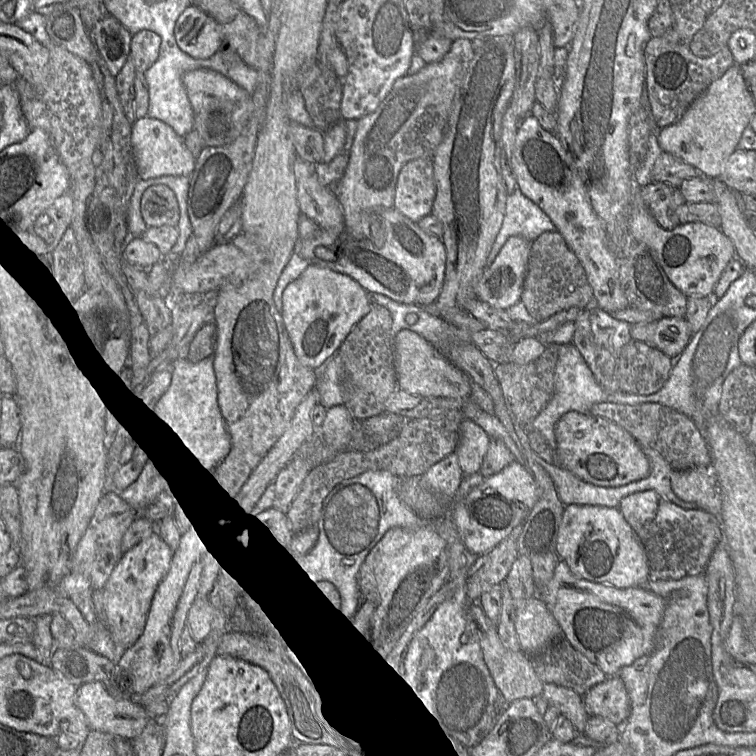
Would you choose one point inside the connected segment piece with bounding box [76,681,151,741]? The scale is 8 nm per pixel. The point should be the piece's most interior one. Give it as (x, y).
(125, 718)

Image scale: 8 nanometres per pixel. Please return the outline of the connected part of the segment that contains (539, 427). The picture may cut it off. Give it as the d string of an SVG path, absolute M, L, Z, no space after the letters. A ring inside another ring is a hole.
M573 343L559 344L557 346L558 358L555 368L554 393L546 407L532 421L529 427L531 430L539 431L547 440L550 447L556 450L555 427L561 417L569 411L589 413L591 407L600 402L615 402L626 404L642 404L646 402L646 396L626 395L620 392L606 391L597 381L594 373L588 367L583 355Z

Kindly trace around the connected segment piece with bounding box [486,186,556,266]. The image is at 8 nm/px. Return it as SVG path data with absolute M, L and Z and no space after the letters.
M517 186L507 195L504 219L490 250L486 266L492 264L509 237L521 236L532 242L543 232L554 230L556 227L550 217Z

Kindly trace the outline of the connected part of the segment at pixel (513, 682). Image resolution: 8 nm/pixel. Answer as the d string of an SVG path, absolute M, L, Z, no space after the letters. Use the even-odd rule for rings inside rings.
M471 603L469 612L476 626L476 634L485 663L503 699L511 703L522 698L535 699L540 696L544 683L533 669L529 656L522 651L511 651L503 645L497 634L496 624L489 621L478 603Z

